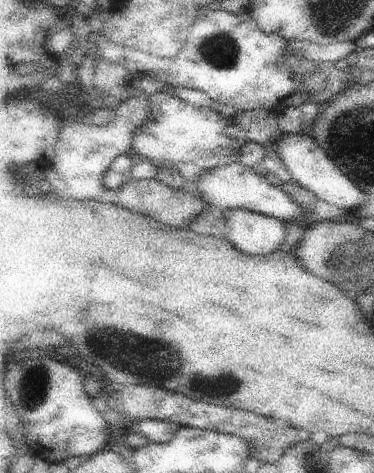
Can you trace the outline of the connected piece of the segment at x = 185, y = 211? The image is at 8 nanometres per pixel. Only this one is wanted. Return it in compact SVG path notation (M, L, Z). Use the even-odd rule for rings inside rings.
M130 178L126 184L122 184L122 188L119 188L116 204L124 206L132 212L149 216L160 224L176 228L188 227L196 220L196 216L199 216L200 212L210 208L202 200L202 196L196 188L196 182L192 181L184 186L175 187L162 184L157 178L143 181Z

